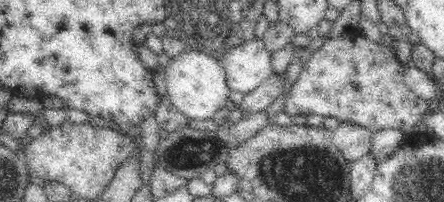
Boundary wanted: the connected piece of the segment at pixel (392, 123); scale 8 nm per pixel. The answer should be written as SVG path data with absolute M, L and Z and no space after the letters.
M345 30L338 38L331 35L321 47L314 50L311 57L305 59L298 79L284 101L283 112L290 117L297 115L319 114L319 116L333 116L340 123L353 122L369 129L372 133L385 128L394 128L408 133L413 126L422 120L422 114L427 110L428 101L417 96L403 81L403 70L393 53L393 46L384 43L375 43L367 40L358 31Z

